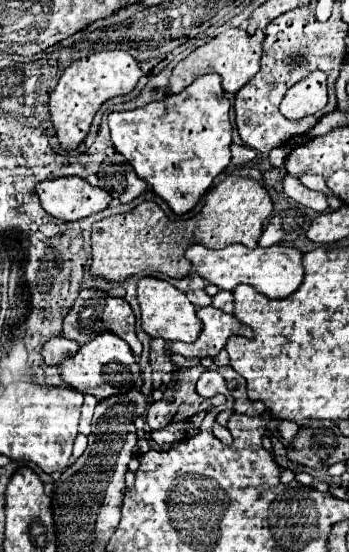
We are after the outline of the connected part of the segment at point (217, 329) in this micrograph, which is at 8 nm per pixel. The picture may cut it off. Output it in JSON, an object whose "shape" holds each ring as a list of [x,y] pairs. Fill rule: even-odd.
{"shape":[[[216,307],[198,309],[198,319],[204,323],[204,329],[194,343],[170,343],[170,351],[182,357],[216,357],[220,349],[224,349],[228,337],[244,335],[248,339],[254,337],[252,329],[240,323],[234,315],[224,313]]]}

